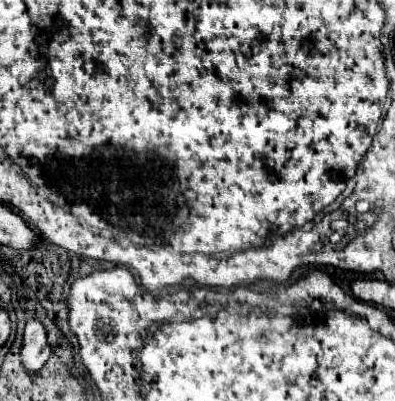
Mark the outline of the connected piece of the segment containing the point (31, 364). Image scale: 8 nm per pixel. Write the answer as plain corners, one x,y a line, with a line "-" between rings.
30,318
26,322
24,330
24,344
22,344
22,362
28,370
40,370
48,356
52,354
52,348
48,344
48,332
46,326
38,318

